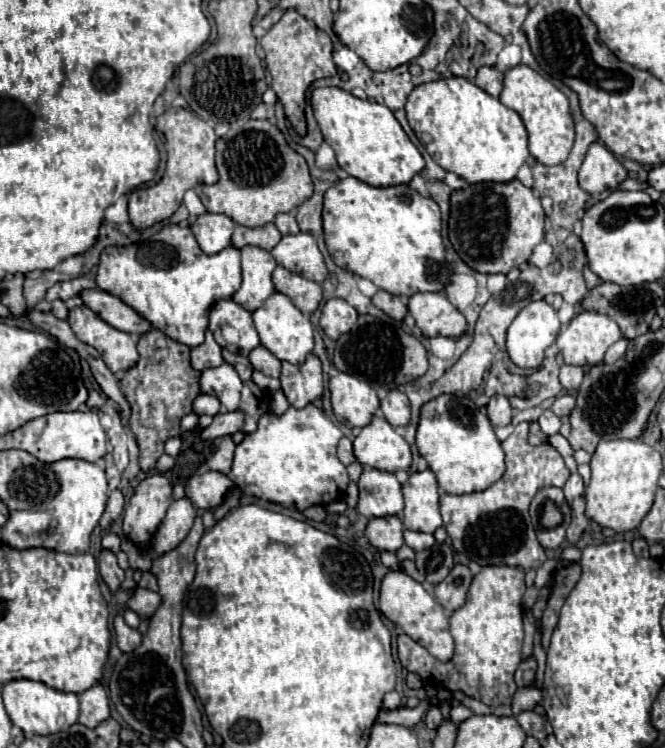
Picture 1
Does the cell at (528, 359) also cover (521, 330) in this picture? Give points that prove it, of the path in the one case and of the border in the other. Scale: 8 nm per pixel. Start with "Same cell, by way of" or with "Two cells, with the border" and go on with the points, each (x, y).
Same cell, by way of (529, 351), (516, 338)

